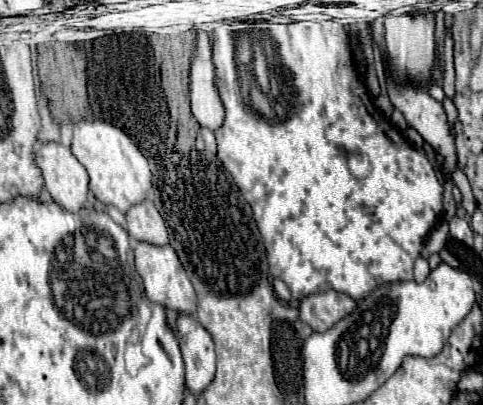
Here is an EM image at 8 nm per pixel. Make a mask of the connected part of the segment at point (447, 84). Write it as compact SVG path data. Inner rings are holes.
M450 29L446 31L446 47L444 47L444 93L446 97L454 97L454 61L452 61L452 47L454 47L454 39Z

